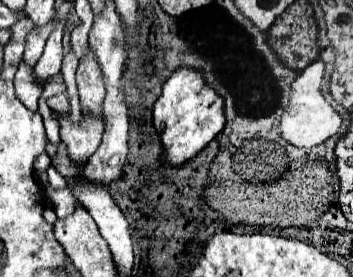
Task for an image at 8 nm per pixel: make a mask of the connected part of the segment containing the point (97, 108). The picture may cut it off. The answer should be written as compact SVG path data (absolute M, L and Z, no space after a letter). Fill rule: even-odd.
M91 50L79 62L77 88L79 88L81 106L91 114L101 116L101 102L105 98L105 86L103 86L103 78L101 78L101 68L99 68L97 60L93 58Z

